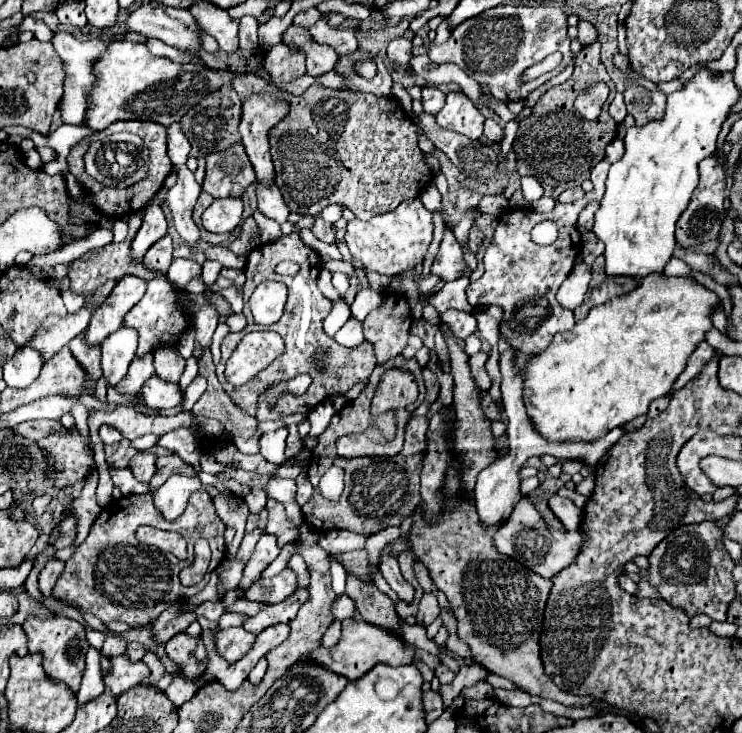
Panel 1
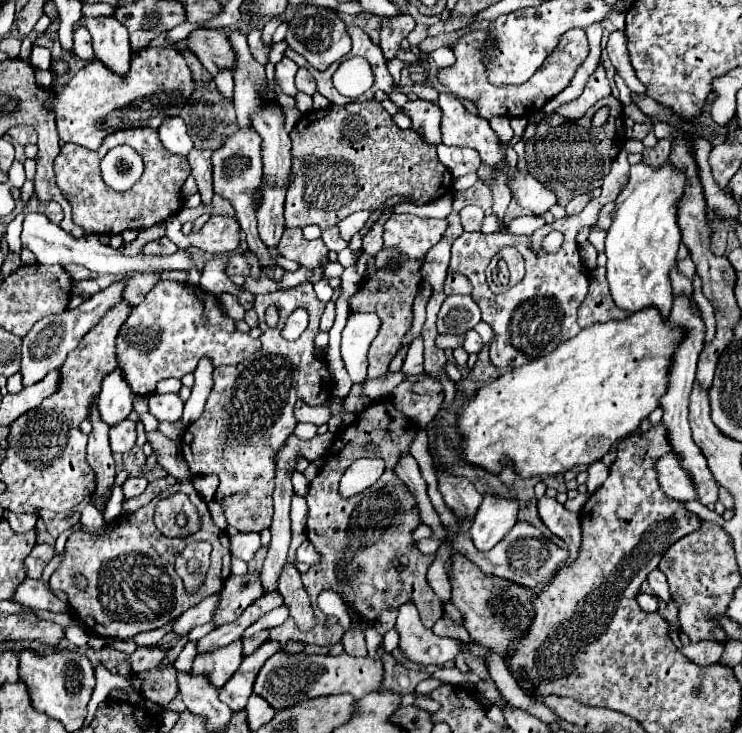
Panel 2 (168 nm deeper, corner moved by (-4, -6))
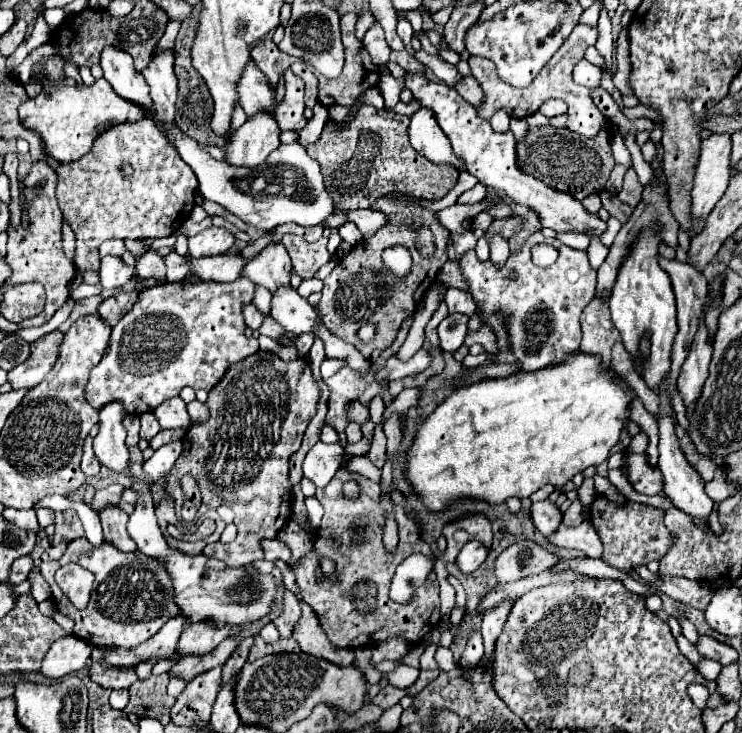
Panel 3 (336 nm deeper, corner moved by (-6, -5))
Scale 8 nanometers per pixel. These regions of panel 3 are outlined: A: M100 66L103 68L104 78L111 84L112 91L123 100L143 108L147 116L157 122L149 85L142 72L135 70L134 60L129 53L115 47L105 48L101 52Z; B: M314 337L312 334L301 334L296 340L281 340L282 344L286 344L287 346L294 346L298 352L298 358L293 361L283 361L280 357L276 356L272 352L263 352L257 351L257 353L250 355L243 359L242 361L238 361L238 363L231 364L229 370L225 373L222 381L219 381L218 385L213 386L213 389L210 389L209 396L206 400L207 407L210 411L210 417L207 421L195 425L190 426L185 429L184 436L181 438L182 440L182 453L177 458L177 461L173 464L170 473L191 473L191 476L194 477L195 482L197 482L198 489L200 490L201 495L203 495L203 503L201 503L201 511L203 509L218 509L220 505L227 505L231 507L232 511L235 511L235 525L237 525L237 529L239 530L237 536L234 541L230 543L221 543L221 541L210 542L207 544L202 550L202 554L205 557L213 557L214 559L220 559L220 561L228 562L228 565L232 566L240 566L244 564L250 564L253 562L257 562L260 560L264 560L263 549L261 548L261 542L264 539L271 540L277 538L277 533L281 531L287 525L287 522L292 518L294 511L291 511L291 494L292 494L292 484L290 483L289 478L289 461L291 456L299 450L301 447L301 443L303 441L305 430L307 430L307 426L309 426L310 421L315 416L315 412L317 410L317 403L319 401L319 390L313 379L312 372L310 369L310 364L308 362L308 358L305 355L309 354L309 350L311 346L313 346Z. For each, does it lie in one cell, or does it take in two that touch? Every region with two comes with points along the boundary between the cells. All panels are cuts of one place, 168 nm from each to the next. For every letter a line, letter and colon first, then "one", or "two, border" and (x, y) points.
A: one
B: one

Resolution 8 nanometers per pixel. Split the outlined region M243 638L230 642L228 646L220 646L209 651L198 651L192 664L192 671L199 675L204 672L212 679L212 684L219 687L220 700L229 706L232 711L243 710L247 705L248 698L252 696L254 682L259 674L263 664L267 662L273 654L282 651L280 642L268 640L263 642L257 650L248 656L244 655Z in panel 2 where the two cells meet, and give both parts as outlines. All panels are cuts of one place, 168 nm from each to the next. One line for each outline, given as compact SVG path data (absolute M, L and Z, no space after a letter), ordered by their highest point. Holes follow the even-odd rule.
M243 638L230 642L228 646L220 646L209 651L198 651L192 664L192 671L199 675L204 672L212 679L215 687L222 686L231 678L245 658Z
M269 639L263 642L253 653L245 656L241 667L220 689L220 700L232 711L243 710L247 705L248 698L252 696L254 682L256 682L261 667L273 654L280 651L282 651L280 642Z

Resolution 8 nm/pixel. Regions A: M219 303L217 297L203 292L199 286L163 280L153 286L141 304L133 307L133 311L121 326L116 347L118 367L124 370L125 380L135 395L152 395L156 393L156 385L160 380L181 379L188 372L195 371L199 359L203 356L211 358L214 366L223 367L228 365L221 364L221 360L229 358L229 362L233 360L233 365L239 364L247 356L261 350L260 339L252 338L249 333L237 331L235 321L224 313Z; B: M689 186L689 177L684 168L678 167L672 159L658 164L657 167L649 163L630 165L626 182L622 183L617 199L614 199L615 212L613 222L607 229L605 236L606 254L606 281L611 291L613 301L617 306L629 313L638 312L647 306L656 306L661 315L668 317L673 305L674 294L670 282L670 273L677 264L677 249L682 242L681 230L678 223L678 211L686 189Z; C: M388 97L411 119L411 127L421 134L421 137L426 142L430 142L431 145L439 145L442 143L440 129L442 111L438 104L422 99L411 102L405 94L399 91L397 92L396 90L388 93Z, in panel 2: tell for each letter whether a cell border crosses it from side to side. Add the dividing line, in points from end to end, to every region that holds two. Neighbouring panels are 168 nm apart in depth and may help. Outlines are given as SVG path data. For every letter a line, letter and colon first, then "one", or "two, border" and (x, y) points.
A: one
B: one
C: one

